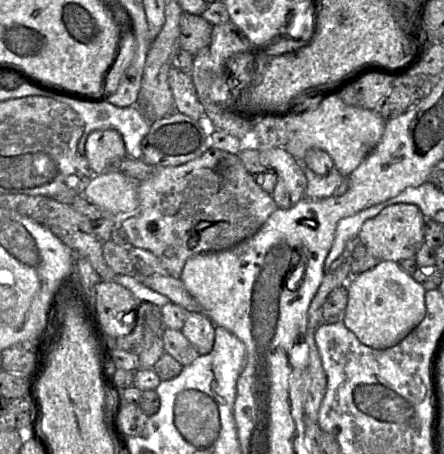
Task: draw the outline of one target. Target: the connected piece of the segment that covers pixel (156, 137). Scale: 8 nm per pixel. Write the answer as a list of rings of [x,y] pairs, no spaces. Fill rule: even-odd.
[[[180,112],[151,122],[148,134],[141,142],[141,160],[149,166],[178,166],[198,158],[210,148],[210,128],[205,121],[195,120]]]

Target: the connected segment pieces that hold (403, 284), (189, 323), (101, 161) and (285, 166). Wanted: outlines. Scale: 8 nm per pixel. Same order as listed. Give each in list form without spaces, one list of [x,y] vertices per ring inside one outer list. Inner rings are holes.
[[[380,261],[374,268],[353,276],[347,284],[348,304],[343,319],[344,325],[358,340],[374,349],[386,349],[398,344],[423,320],[426,313],[426,290],[411,275],[403,271],[399,262]]]
[[[188,312],[181,331],[200,355],[206,355],[212,351],[215,325],[205,313]]]
[[[99,129],[88,135],[85,157],[95,175],[107,171],[126,156],[122,136],[117,130]]]
[[[284,147],[259,148],[260,161],[277,174],[277,183],[271,195],[283,209],[293,207],[306,197],[307,179],[299,163]]]

